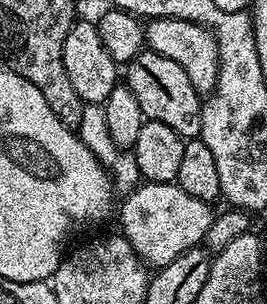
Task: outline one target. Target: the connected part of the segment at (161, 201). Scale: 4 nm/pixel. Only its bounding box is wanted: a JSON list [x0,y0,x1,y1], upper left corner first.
[120,182,214,269]

